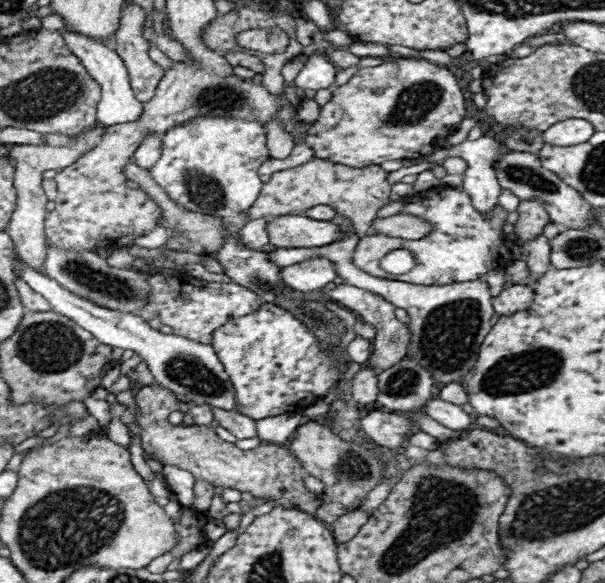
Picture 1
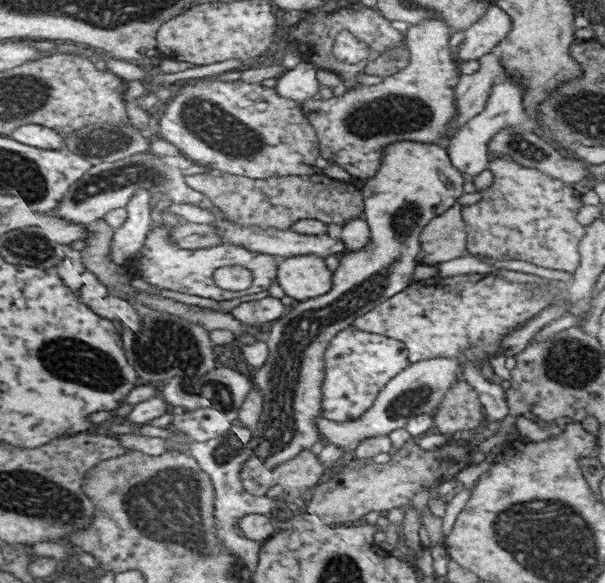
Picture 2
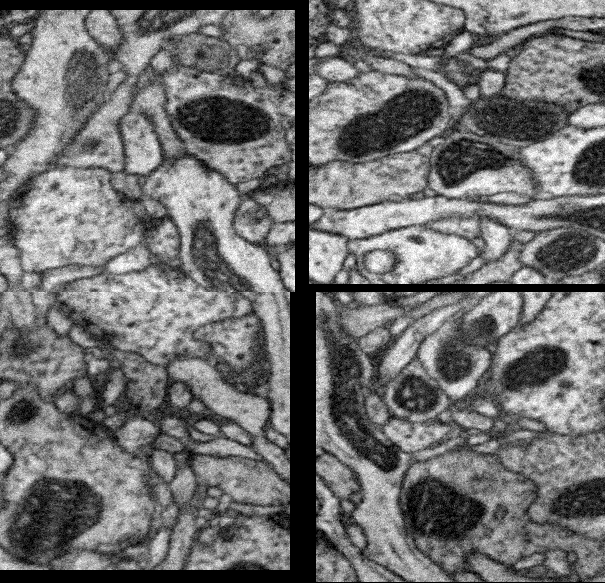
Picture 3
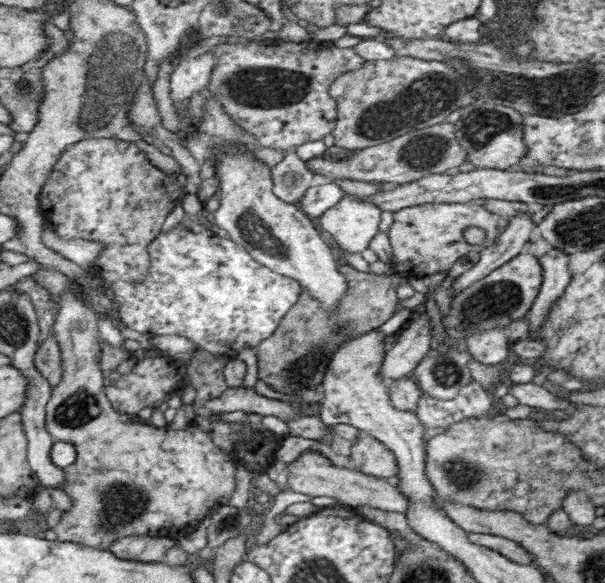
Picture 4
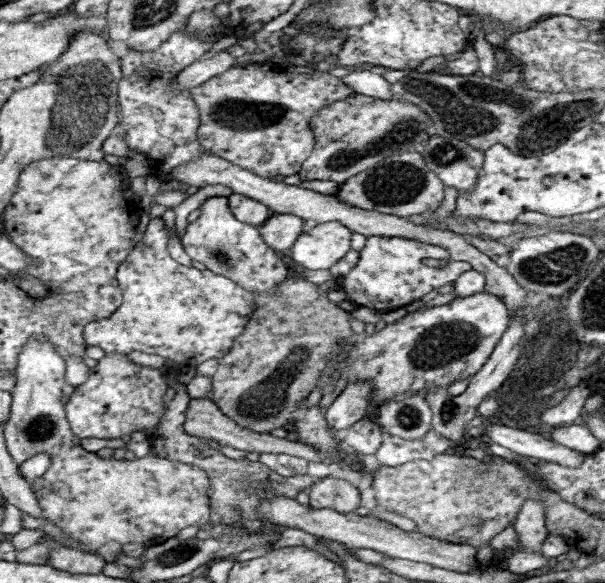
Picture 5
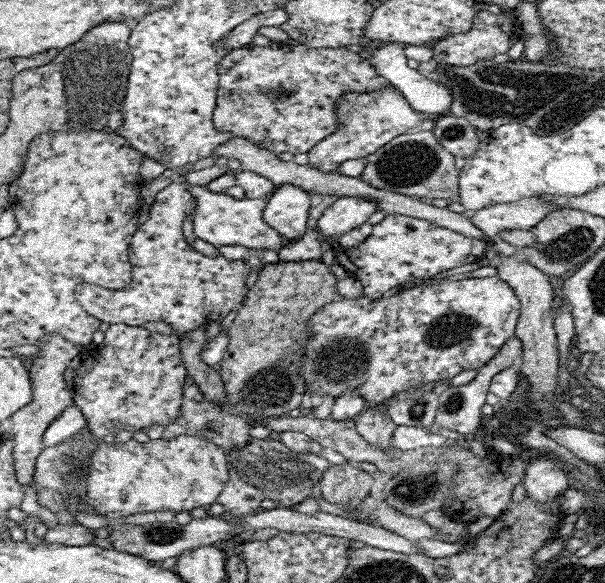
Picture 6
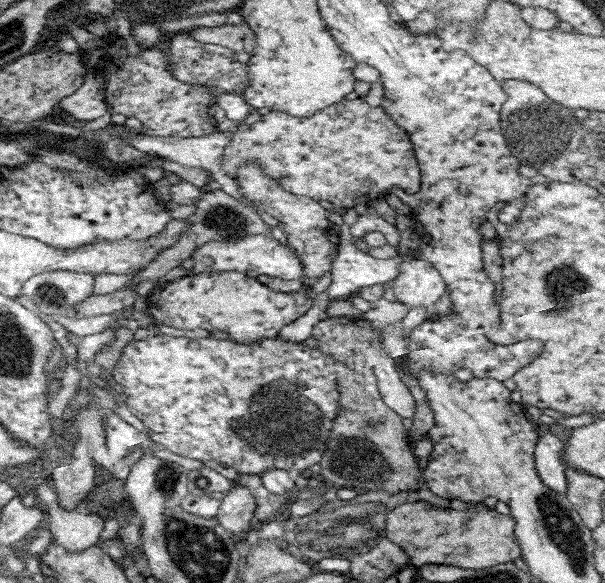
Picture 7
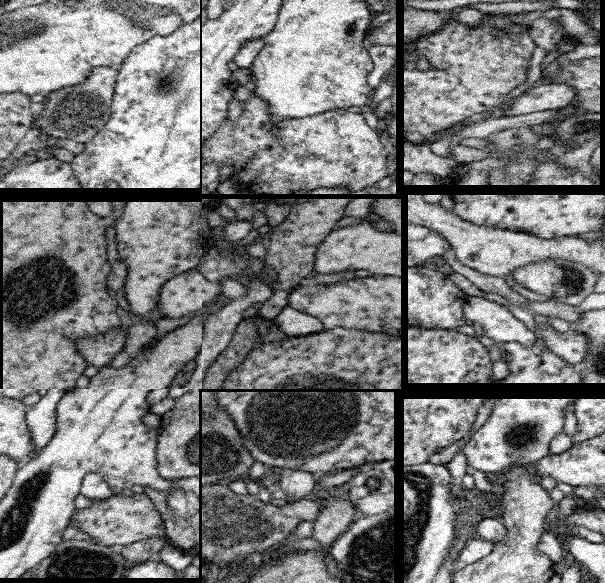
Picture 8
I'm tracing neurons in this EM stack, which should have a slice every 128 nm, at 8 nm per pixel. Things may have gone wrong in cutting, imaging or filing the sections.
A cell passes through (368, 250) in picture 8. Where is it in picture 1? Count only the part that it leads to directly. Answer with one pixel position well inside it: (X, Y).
(314, 273)

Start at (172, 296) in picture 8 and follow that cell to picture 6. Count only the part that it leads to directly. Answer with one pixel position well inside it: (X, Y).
(220, 220)

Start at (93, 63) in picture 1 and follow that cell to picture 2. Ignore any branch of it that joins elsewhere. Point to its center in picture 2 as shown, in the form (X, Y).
(467, 149)

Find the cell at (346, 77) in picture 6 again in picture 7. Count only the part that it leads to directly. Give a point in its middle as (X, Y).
(348, 154)

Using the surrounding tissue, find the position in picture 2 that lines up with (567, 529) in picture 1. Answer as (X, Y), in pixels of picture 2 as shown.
(37, 523)

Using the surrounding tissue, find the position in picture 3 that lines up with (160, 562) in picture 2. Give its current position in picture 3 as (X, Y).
(449, 569)

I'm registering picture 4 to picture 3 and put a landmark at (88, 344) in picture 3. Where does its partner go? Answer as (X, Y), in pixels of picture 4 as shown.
(139, 337)

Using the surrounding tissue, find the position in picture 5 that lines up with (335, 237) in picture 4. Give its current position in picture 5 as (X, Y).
(301, 266)

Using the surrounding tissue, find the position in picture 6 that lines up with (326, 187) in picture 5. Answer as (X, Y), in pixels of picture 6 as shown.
(338, 166)

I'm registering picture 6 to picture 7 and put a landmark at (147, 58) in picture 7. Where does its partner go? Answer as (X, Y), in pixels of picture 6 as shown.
(483, 0)

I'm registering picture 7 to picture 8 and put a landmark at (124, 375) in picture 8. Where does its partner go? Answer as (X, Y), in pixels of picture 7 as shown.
(469, 385)

